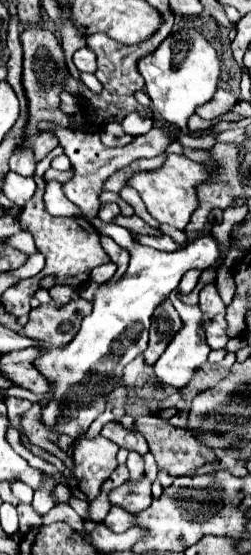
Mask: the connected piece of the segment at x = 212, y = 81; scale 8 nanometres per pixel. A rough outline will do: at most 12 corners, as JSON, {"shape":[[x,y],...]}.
{"shape":[[196,25],[138,63],[152,111],[186,127],[220,81]]}

